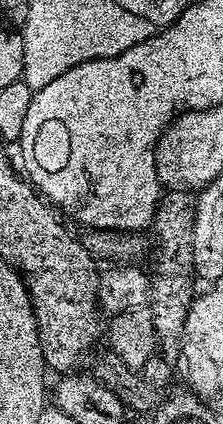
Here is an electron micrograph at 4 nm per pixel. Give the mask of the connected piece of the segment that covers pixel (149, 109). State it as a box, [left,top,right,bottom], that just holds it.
[18,49,202,231]

